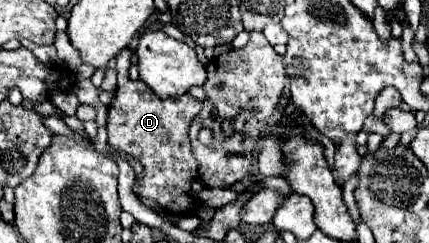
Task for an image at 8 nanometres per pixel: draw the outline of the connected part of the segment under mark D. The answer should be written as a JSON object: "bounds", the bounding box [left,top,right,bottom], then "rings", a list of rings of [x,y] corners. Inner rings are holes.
{"bounds":[108,50,204,214],"rings":[[[122,50],[116,56],[118,68],[118,90],[108,108],[108,142],[132,156],[136,156],[142,166],[144,174],[142,180],[136,184],[136,194],[156,200],[162,208],[176,214],[186,214],[190,206],[196,202],[198,192],[204,188],[198,174],[198,162],[190,154],[190,140],[188,140],[188,126],[192,118],[200,112],[200,100],[192,98],[190,94],[182,94],[180,98],[154,98],[148,86],[140,80],[128,78],[130,68],[130,50]],[[146,92],[152,98],[142,98]]]}

